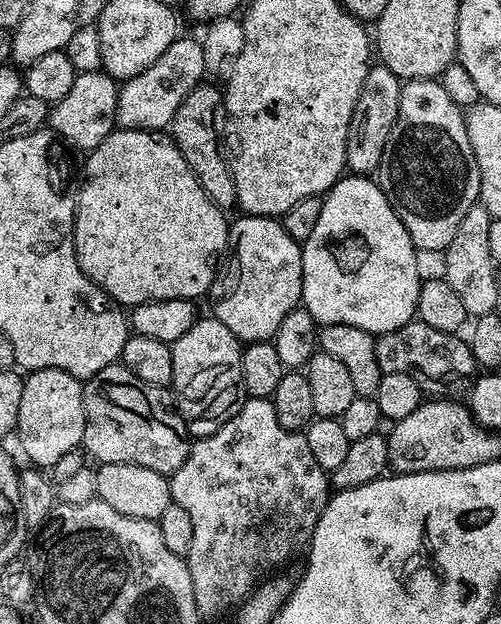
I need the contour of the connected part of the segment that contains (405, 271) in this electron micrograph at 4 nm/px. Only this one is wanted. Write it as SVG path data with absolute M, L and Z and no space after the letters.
M347 180L335 182L332 189L323 195L324 207L321 214L318 215L314 232L310 232L310 240L306 240L302 244L302 306L303 309L310 312L310 316L320 326L354 324L354 328L362 328L366 332L379 336L386 332L394 332L416 318L416 305L418 304L422 273L420 274L420 266L416 263L418 251L416 245L410 240L410 232L406 232L406 228L394 212L394 208L389 206L388 201L382 197L380 187L372 180L352 181L356 182L347 182Z

